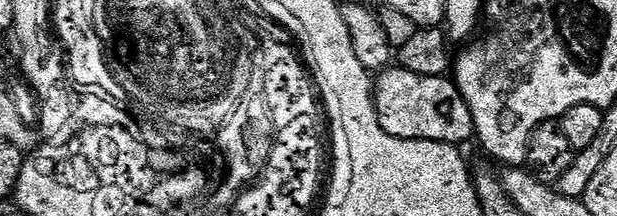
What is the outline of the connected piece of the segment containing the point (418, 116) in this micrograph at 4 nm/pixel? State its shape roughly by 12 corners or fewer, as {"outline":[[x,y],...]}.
{"outline":[[377,72],[384,133],[463,145],[472,109],[453,78]]}

